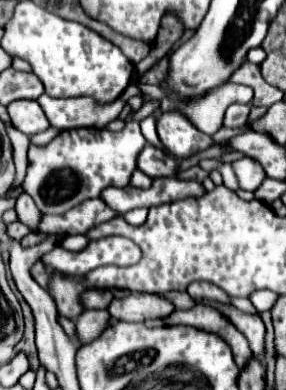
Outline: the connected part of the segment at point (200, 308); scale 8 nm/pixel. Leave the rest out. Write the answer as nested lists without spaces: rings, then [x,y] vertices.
[[[196,305],[188,310],[174,310],[168,317],[156,321],[156,319],[148,319],[144,321],[148,327],[158,327],[158,325],[190,325],[202,331],[210,331],[220,335],[232,349],[236,365],[242,369],[246,367],[246,363],[252,359],[252,351],[248,347],[248,341],[244,339],[244,335],[224,317],[220,315],[216,309],[206,307],[206,305]]]

